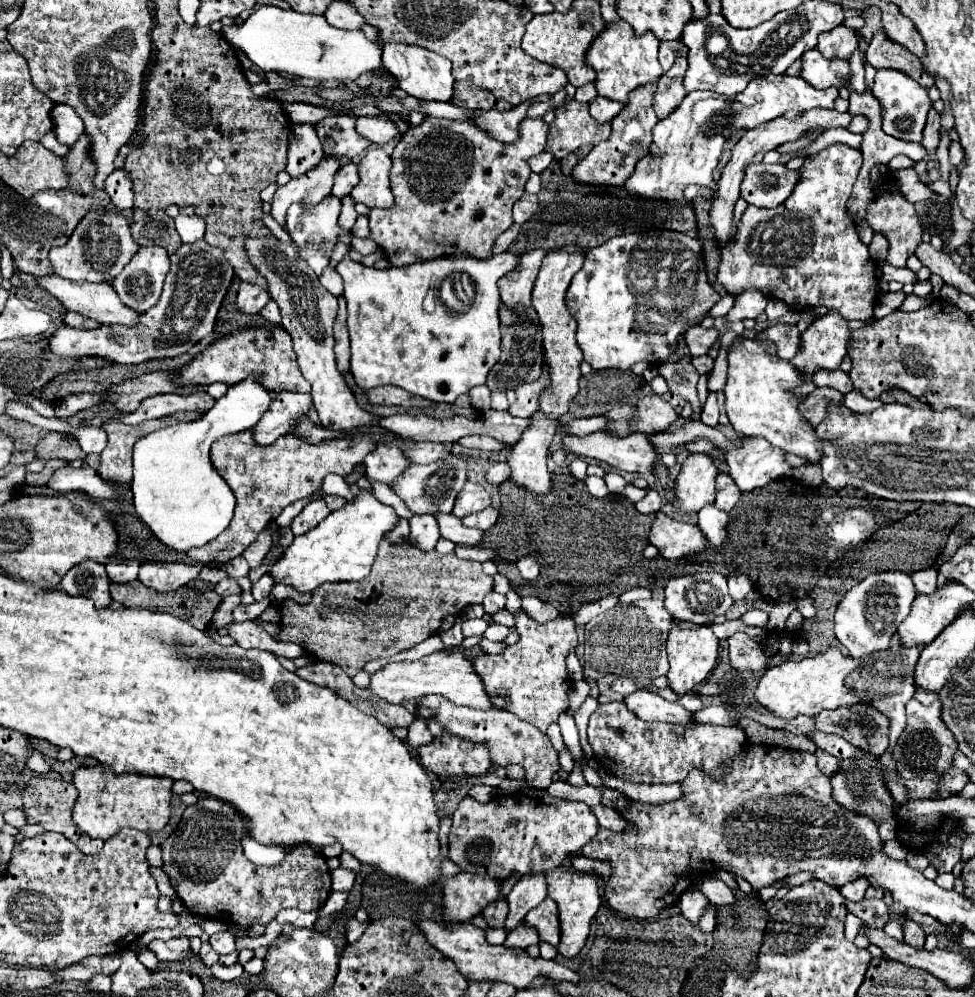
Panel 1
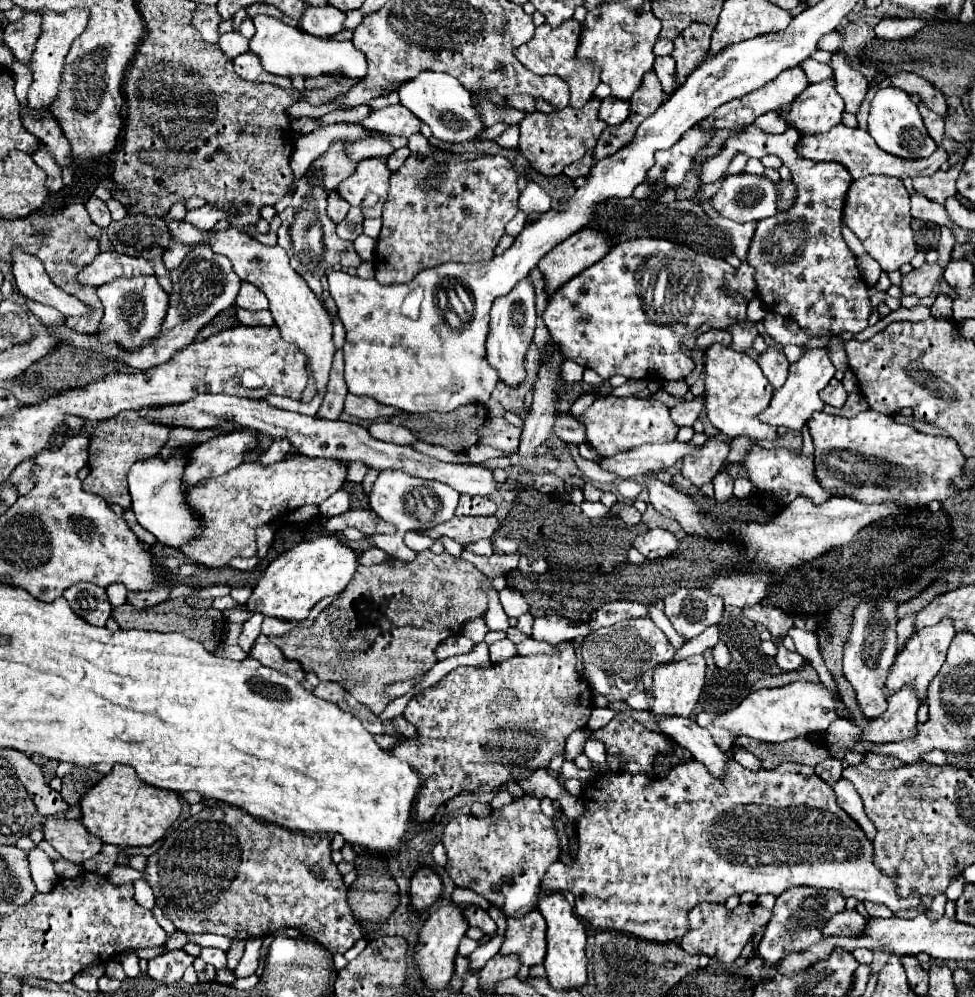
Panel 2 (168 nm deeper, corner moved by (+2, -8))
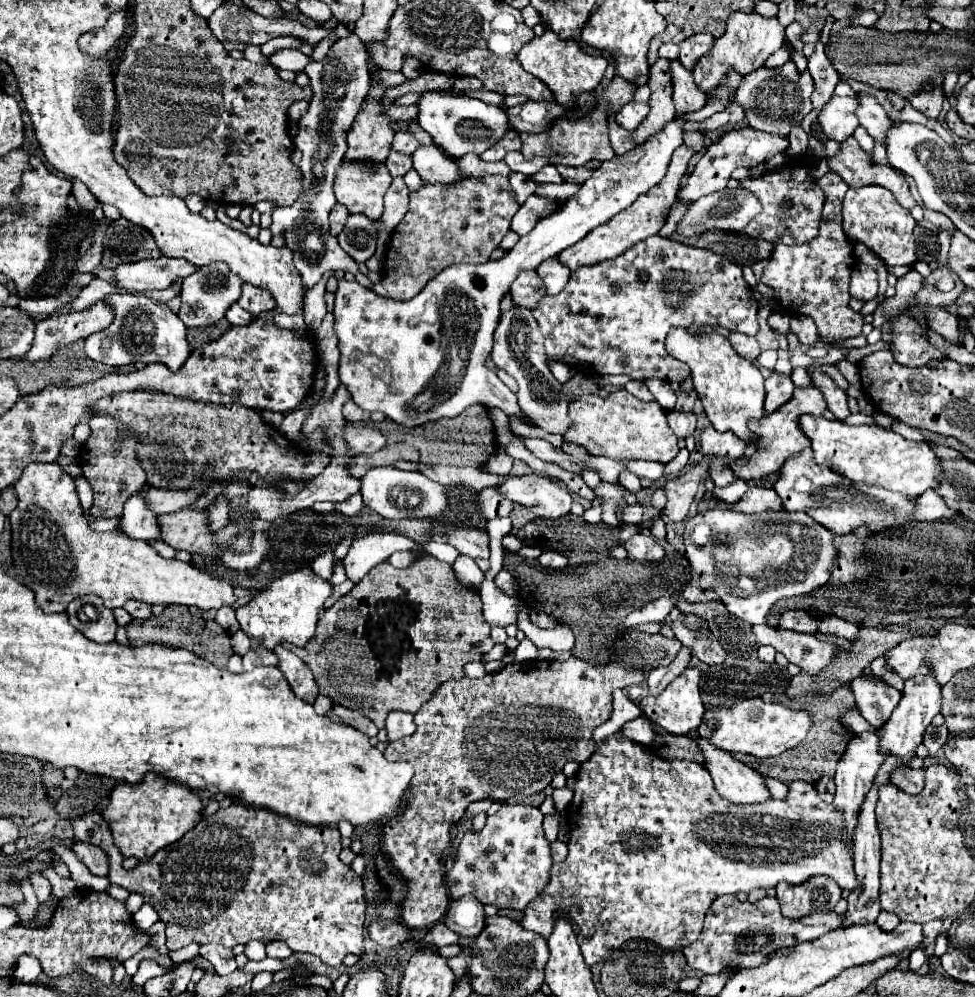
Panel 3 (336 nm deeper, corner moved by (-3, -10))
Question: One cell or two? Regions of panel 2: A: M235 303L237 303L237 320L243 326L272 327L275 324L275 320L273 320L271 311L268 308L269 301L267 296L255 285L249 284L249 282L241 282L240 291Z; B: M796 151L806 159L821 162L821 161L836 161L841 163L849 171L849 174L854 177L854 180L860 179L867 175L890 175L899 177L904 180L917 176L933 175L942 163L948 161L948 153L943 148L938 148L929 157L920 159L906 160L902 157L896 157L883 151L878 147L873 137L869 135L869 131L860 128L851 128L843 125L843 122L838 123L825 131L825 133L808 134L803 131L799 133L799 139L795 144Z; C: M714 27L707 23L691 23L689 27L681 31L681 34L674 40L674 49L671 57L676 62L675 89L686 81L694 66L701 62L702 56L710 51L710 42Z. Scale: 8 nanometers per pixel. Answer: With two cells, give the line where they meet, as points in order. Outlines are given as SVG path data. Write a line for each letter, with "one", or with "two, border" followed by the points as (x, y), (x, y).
A: two, border (236, 308), (239, 307), (247, 310), (268, 308)
B: one
C: one

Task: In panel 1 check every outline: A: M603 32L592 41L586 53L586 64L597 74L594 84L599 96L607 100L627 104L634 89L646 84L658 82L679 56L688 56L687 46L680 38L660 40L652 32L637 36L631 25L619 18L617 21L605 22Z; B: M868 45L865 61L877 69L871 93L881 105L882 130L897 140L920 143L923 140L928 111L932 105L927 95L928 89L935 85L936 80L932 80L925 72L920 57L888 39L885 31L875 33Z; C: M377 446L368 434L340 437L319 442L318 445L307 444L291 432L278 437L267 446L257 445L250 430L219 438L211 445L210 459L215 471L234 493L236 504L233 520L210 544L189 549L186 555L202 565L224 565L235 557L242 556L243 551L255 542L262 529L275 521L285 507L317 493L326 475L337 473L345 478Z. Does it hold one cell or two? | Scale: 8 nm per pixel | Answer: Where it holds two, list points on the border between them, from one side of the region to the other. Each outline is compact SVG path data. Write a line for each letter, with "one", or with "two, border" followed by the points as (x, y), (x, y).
A: two, border (659, 44), (657, 59), (664, 73)
B: two, border (877, 71), (881, 68), (900, 70), (927, 90)
C: one

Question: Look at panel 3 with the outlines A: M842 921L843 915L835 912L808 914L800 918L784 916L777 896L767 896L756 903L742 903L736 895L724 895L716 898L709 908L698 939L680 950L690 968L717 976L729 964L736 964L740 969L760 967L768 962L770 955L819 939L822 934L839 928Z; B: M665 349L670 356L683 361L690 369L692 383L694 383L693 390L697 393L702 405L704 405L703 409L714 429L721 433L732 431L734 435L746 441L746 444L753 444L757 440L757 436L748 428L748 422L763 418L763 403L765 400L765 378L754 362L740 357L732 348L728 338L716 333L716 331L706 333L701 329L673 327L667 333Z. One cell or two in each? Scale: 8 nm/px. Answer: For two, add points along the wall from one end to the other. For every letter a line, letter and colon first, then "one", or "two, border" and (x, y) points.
A: one
B: one

